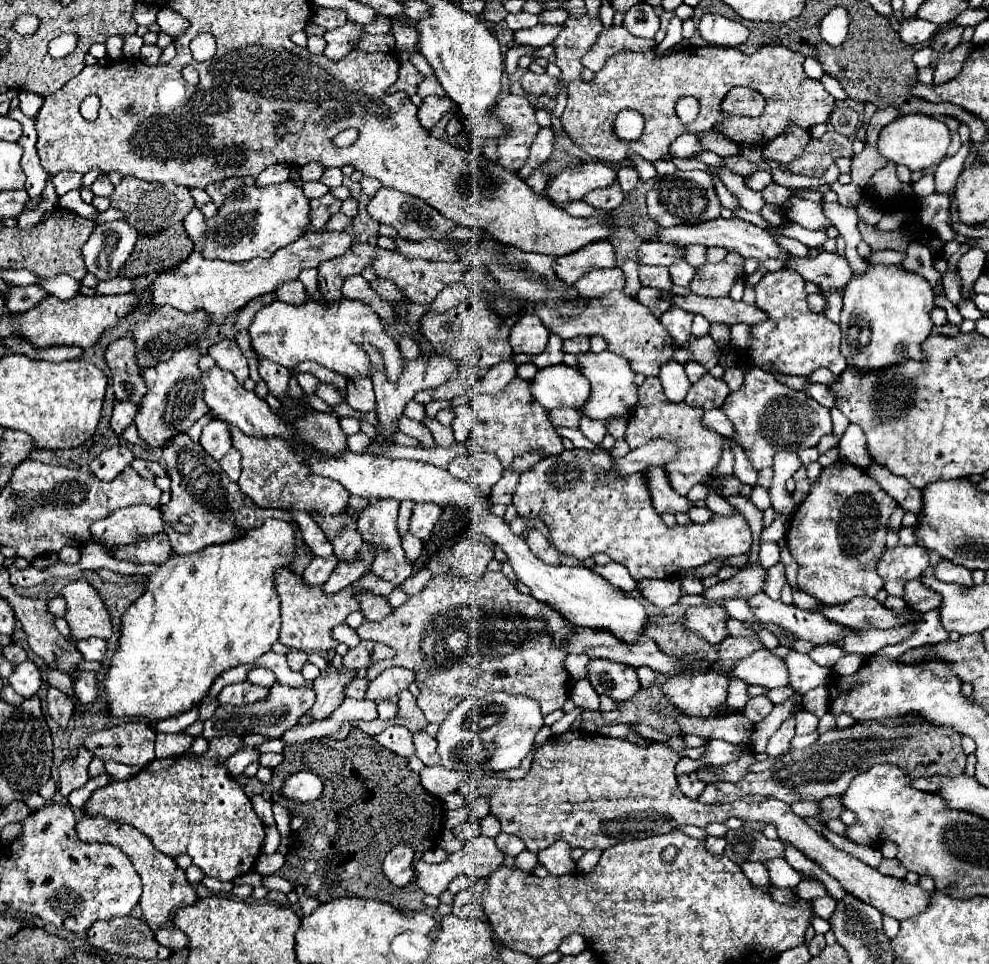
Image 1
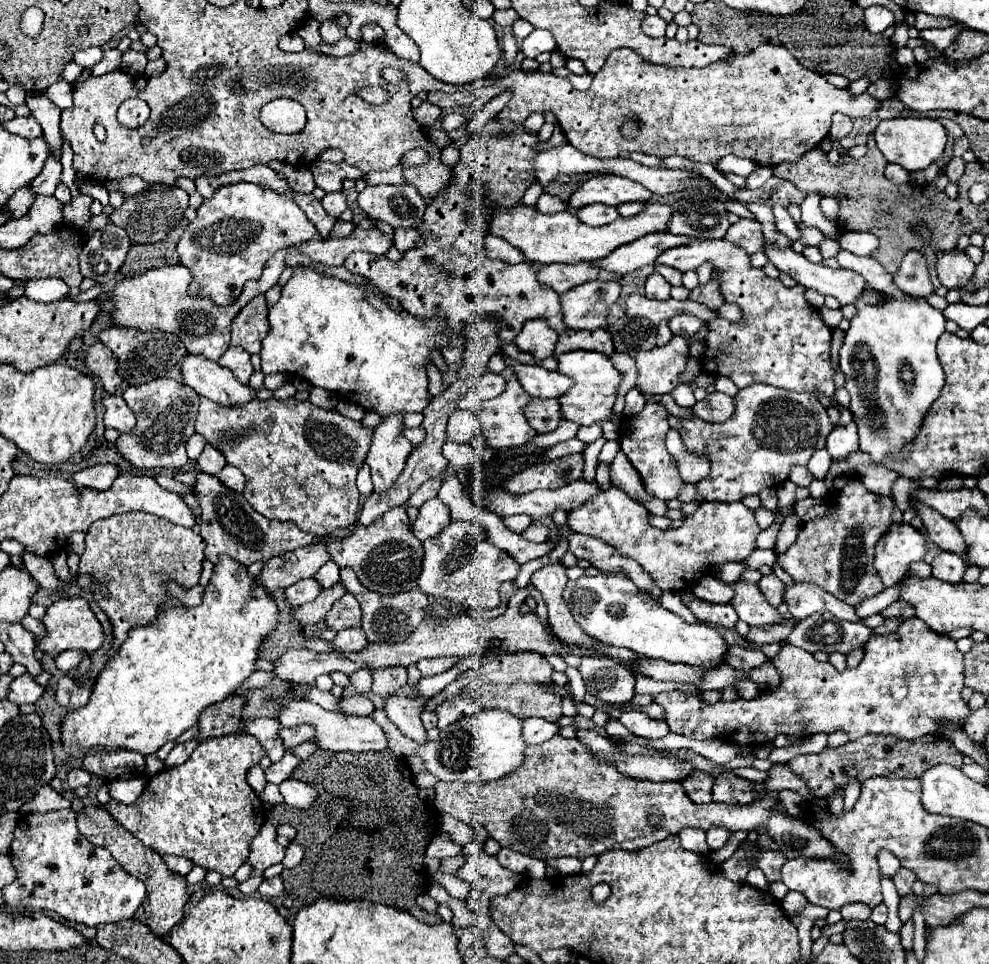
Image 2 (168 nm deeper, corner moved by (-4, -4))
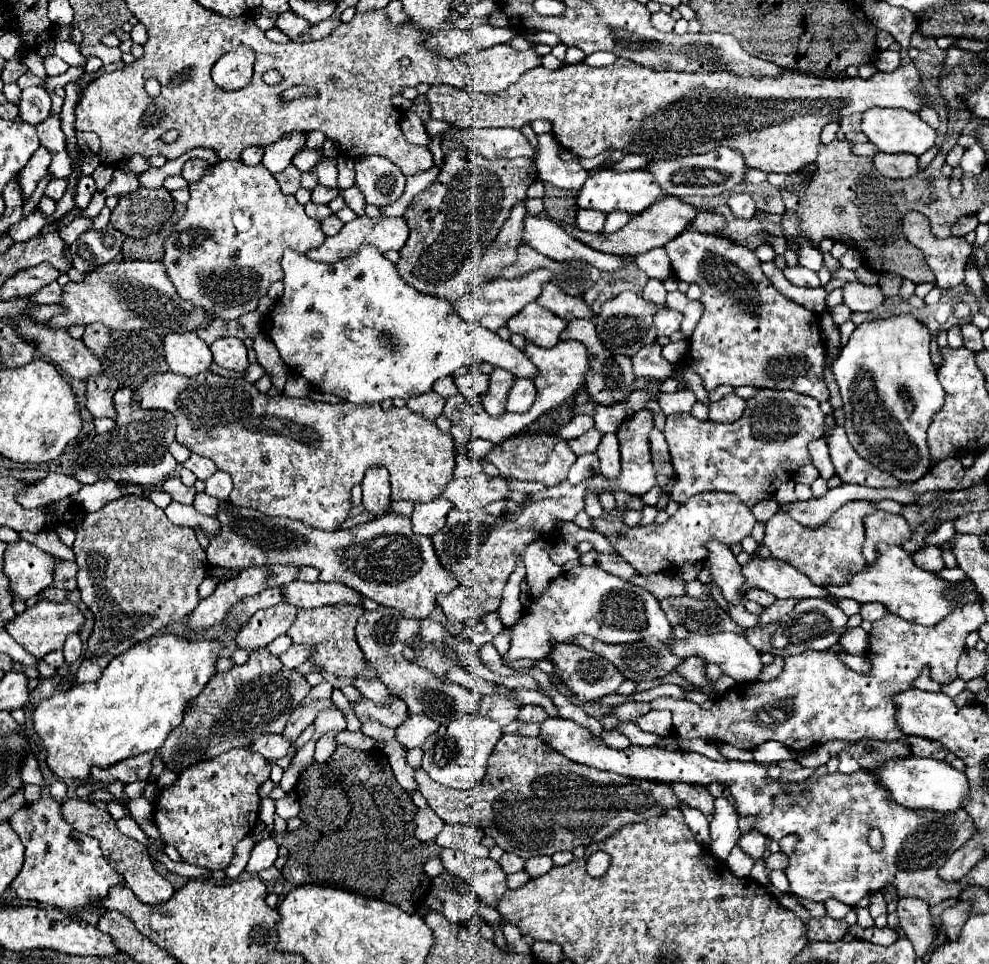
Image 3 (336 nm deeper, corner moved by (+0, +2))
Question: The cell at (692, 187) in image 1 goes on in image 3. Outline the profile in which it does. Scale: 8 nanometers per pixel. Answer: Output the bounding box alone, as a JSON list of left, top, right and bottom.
[691,208,725,232]

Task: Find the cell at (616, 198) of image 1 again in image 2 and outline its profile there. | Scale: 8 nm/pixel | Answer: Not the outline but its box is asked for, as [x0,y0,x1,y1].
[577,204,619,226]

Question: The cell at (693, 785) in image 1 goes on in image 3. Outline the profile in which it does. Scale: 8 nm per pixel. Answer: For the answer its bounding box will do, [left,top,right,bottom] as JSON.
[671,782,713,820]

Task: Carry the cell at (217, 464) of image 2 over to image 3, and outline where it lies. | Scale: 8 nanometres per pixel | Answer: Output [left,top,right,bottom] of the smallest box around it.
[183,454,217,480]

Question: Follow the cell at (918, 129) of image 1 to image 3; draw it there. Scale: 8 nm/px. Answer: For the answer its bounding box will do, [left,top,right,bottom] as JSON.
[861,108,935,156]

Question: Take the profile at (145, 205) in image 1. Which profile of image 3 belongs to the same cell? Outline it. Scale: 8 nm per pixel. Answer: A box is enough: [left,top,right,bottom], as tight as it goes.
[111,188,173,238]

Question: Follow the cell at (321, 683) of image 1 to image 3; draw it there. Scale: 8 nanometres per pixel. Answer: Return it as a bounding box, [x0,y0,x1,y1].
[251,734,289,762]

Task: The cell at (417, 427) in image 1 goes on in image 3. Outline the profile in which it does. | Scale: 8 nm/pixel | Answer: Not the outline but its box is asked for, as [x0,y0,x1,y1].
[133,372,455,530]

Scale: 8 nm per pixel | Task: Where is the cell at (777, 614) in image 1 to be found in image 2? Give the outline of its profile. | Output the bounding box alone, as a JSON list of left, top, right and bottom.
[731,584,795,626]

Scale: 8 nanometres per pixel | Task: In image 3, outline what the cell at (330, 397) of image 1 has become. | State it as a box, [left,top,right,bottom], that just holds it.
[269,246,537,404]

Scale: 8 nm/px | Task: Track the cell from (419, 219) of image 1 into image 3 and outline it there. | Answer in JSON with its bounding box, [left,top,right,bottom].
[355,156,405,208]

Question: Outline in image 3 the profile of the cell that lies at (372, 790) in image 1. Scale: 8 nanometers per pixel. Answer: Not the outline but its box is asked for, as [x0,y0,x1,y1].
[273,746,441,914]

